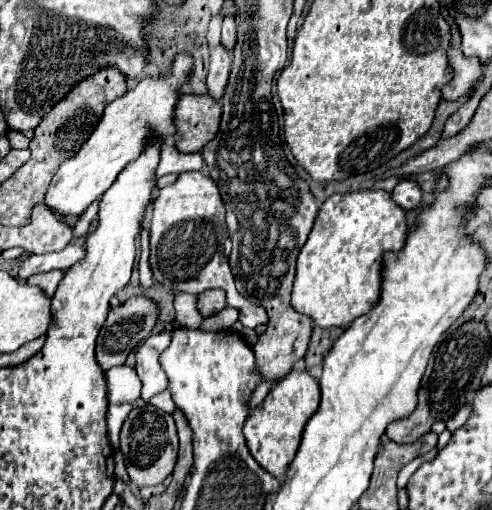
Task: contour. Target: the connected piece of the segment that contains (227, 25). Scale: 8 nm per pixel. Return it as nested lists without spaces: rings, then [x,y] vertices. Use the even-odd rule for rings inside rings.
[[[226,16],[222,22],[222,44],[232,52],[236,44],[236,18]]]

